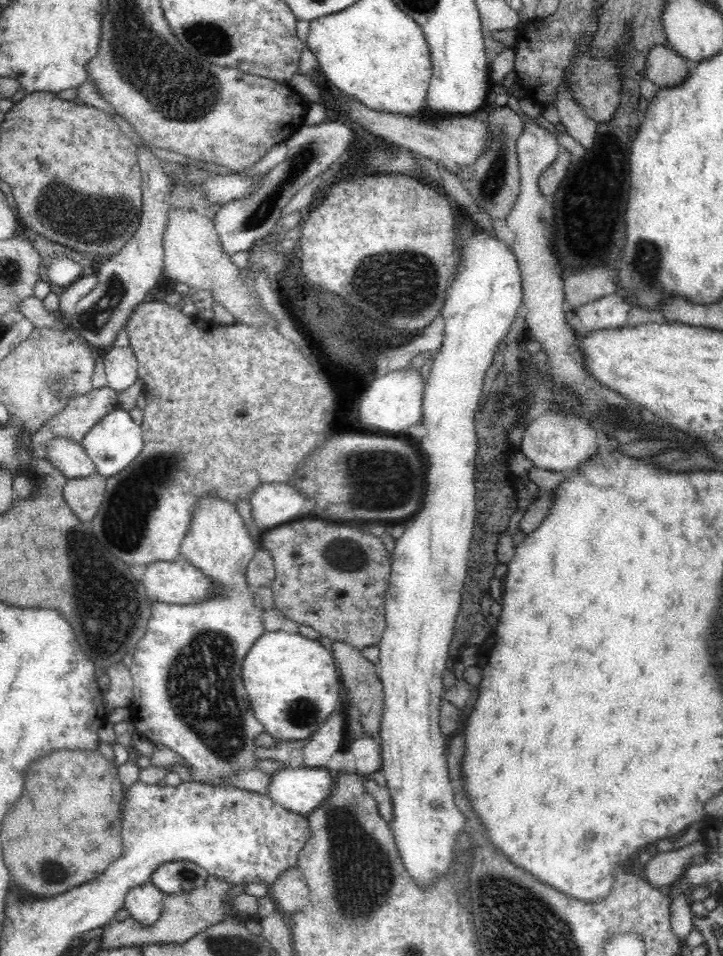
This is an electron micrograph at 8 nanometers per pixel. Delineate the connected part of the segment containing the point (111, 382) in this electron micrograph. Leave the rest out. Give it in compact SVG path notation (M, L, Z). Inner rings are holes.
M114 344L105 352L104 369L107 386L120 393L134 384L138 377L137 357L133 350Z

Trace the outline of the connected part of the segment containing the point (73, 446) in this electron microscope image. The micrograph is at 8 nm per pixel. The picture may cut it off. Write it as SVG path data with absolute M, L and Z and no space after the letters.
M57 437L44 444L47 459L64 473L67 479L84 478L97 472L94 463L88 458L82 444L68 439Z

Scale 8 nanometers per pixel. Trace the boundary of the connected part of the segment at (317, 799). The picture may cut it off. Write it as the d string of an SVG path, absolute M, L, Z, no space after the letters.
M298 761L269 778L269 798L295 814L310 814L332 792L328 770L308 768Z

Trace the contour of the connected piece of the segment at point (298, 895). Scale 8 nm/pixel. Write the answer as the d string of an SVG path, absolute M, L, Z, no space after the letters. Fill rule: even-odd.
M298 867L284 870L272 884L272 898L278 902L278 911L296 913L309 902L309 888Z

